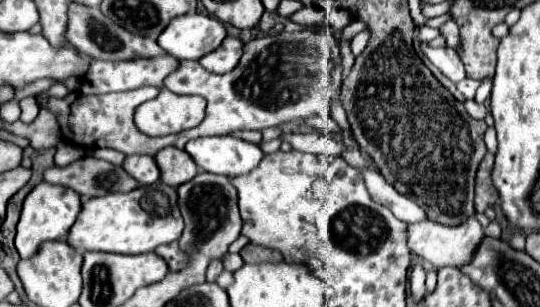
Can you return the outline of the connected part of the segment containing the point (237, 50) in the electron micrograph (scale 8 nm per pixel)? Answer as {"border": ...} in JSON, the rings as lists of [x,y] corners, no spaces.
{"border":[[[225,37],[221,47],[201,57],[199,63],[209,73],[229,73],[239,63],[241,55],[243,55],[243,43],[235,37]]]}

